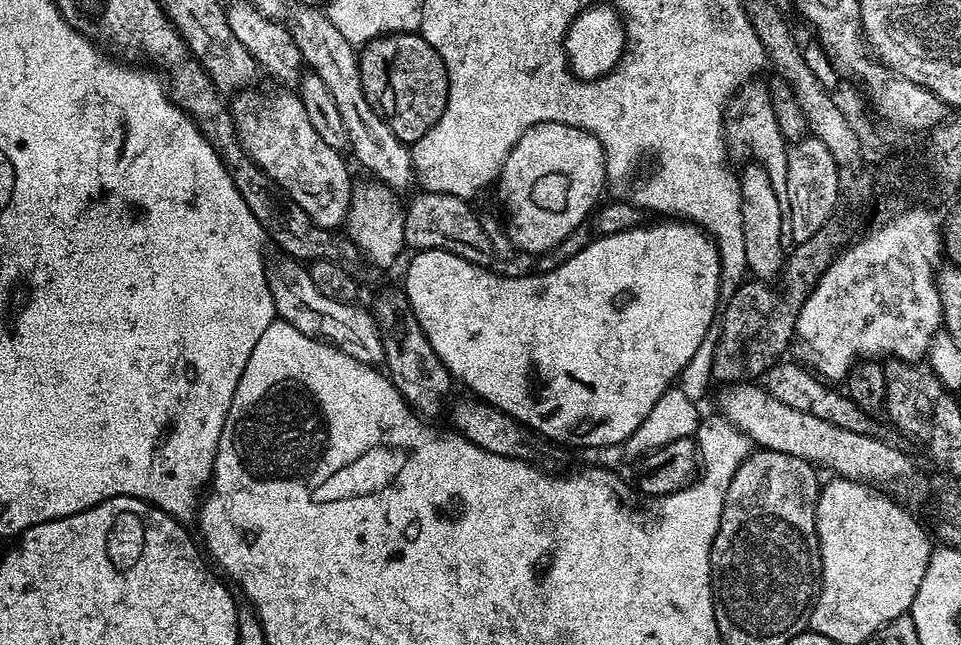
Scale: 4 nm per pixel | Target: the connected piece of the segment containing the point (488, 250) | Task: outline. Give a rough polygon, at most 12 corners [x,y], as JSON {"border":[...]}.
{"border":[[421,191],[403,209],[409,249],[485,266],[490,238],[469,201]]}

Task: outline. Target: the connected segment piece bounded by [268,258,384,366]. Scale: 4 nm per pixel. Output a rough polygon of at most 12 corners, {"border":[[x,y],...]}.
{"border":[[301,261],[268,268],[279,319],[383,365],[371,311],[326,298]]}

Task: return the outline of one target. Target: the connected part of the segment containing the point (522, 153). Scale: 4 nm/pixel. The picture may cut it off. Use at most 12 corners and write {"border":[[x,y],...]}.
{"border":[[539,124],[499,184],[521,253],[549,252],[593,215],[604,151]]}

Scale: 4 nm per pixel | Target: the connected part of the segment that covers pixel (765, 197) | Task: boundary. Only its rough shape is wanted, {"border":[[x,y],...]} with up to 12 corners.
{"border":[[739,169],[748,271],[765,282],[786,263],[786,217],[770,174]]}

